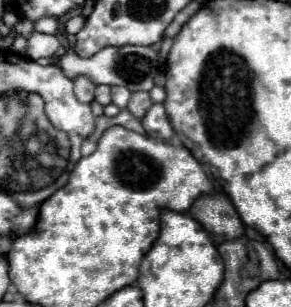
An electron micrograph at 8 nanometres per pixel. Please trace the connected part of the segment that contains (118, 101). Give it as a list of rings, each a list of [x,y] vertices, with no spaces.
[[[112,87],[112,103],[116,107],[124,109],[126,103],[128,103],[128,99],[130,99],[130,91],[126,87]]]

